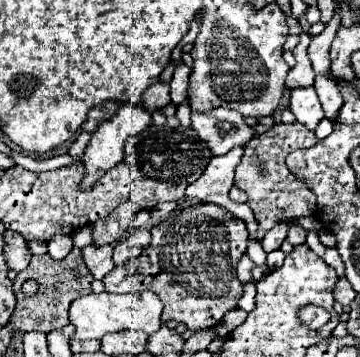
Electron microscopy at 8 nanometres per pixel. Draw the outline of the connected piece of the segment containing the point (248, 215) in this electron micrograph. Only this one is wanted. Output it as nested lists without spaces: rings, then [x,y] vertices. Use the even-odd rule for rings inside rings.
[[[238,145],[236,149],[230,149],[226,155],[212,157],[206,171],[192,185],[188,185],[186,197],[202,201],[202,203],[214,203],[214,205],[220,205],[220,207],[232,211],[242,221],[246,221],[250,239],[258,241],[258,235],[256,235],[258,223],[254,219],[254,213],[248,209],[246,203],[238,205],[228,197],[228,191],[234,185],[234,171],[236,171],[242,155],[244,155],[244,145]]]

